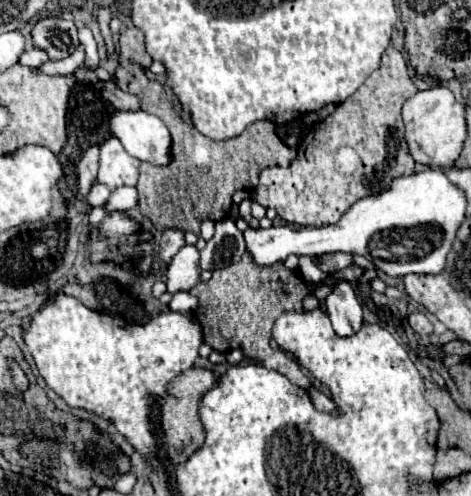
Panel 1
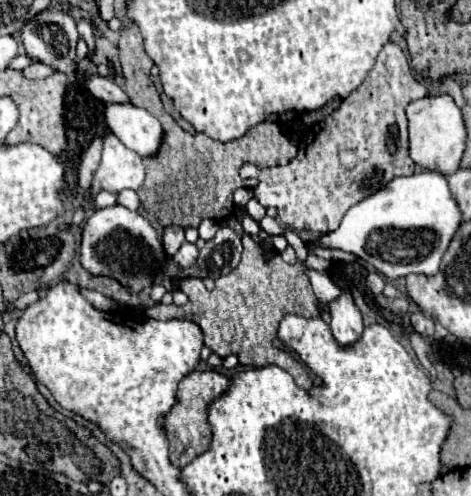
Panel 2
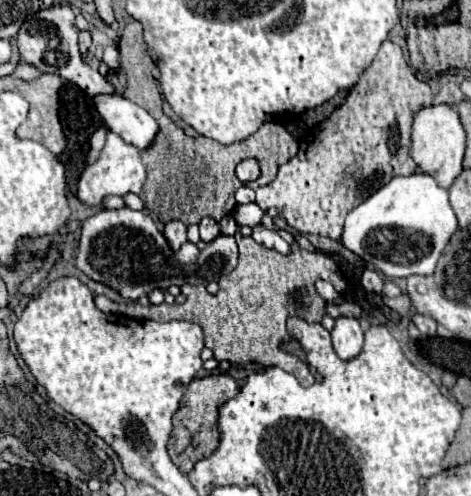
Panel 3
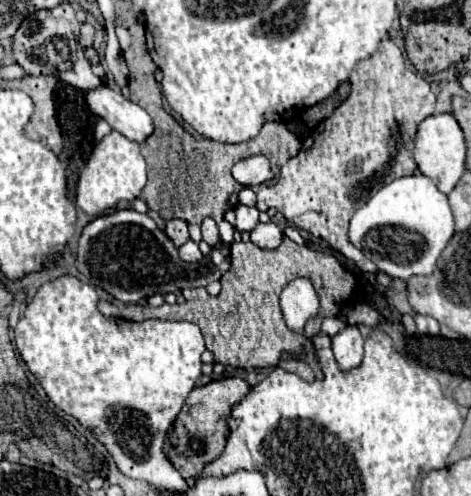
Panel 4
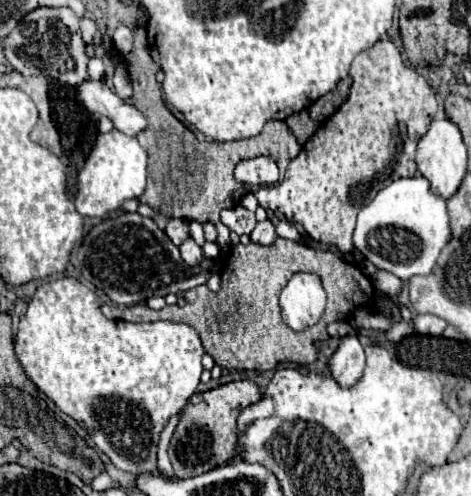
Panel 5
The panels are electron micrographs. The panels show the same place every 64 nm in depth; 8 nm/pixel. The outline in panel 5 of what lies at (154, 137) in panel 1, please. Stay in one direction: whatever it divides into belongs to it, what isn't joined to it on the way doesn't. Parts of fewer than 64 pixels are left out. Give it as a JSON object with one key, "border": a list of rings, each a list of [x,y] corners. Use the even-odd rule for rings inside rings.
{"border":[[[84,80],[78,86],[78,98],[86,106],[86,110],[90,110],[92,114],[108,116],[114,122],[114,128],[124,134],[138,134],[146,128],[144,116],[134,106],[120,100],[102,80]]]}

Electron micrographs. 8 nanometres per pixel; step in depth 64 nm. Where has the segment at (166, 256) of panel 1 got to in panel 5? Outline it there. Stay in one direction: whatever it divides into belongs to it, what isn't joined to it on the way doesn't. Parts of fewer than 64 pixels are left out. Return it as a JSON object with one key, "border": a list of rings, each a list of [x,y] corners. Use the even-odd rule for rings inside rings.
{"border":[[[172,218],[166,226],[166,234],[176,246],[180,246],[188,238],[188,222],[180,218]]]}

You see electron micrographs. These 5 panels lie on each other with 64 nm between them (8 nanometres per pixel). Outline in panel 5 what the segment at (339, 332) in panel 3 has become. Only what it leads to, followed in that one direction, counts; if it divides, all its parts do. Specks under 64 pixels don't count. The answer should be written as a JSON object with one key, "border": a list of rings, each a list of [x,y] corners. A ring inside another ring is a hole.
{"border":[[[356,334],[346,336],[330,360],[332,378],[336,380],[338,386],[350,388],[360,382],[364,366],[366,366],[366,358],[362,344],[358,342]]]}

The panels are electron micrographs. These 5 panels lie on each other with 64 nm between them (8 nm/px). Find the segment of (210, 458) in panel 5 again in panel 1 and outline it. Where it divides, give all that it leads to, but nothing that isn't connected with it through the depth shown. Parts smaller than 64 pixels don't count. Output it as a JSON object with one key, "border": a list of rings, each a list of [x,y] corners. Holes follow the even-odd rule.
{"border":[[[190,368],[190,370],[182,372],[176,380],[172,380],[170,390],[168,390],[168,400],[162,408],[162,430],[166,436],[168,458],[172,460],[172,464],[186,462],[196,450],[202,448],[206,432],[200,422],[198,408],[200,408],[202,396],[210,388],[216,388],[216,386],[218,386],[218,376],[214,376],[210,370],[204,370],[204,368]]]}

